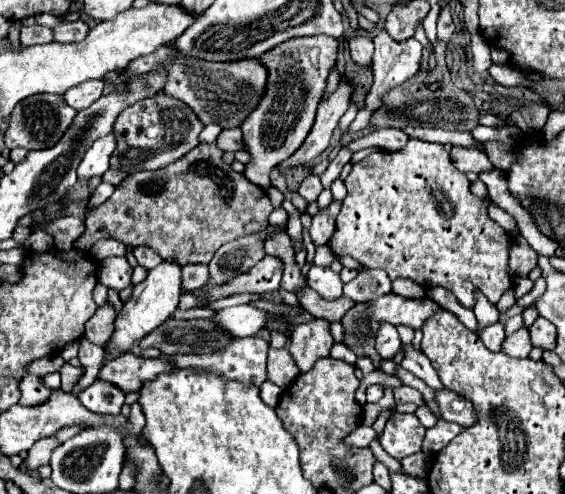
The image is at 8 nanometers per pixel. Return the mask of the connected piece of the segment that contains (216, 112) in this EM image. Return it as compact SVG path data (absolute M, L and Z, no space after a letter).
M168 42L154 50L154 54L140 56L130 64L134 74L144 74L164 66L166 84L164 94L186 102L202 120L202 124L220 124L222 128L236 128L256 108L256 102L264 94L264 80L268 72L258 60L252 62L206 62L176 52L174 42Z

